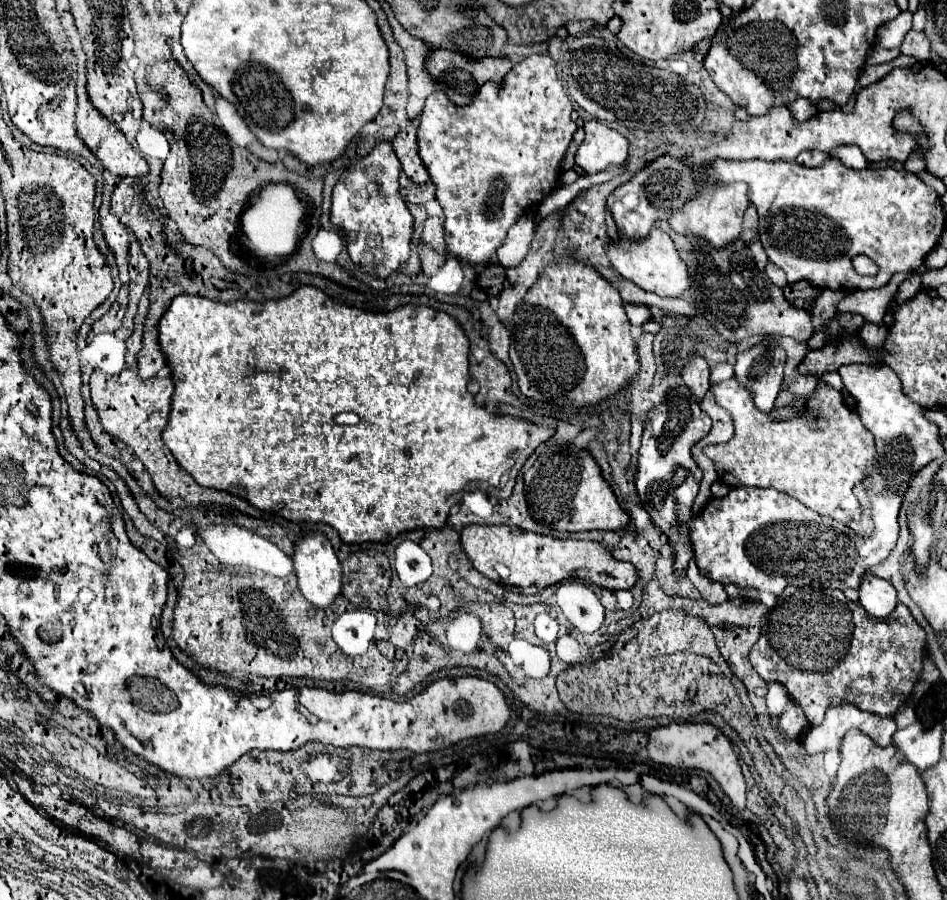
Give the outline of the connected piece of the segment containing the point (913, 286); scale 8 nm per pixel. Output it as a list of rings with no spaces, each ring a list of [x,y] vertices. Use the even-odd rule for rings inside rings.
[[[914,274],[911,279],[905,280],[894,295],[895,302],[900,306],[906,300],[914,297],[920,291],[921,275]]]

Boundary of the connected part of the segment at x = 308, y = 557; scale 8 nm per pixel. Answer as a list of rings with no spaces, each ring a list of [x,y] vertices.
[[[319,532],[301,538],[295,544],[293,562],[295,562],[295,574],[297,574],[297,580],[299,580],[301,594],[315,608],[331,606],[335,602],[335,598],[341,594],[341,586],[343,586],[343,570],[341,570],[341,564],[337,560],[333,548],[331,548],[331,542],[323,534],[319,534]]]

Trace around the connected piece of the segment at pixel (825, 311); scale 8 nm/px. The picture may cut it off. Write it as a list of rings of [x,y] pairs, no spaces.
[[[823,290],[821,296],[815,300],[813,314],[815,314],[815,316],[821,316],[823,320],[831,320],[833,316],[839,314],[837,304],[839,304],[843,298],[845,298],[845,292],[841,292],[841,290]]]

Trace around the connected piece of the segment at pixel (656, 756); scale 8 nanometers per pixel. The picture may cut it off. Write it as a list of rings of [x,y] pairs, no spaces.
[[[669,724],[659,726],[649,732],[649,758],[655,764],[663,764],[669,768],[699,768],[709,772],[721,790],[729,796],[735,808],[745,808],[745,780],[741,774],[741,766],[731,742],[711,724]]]

